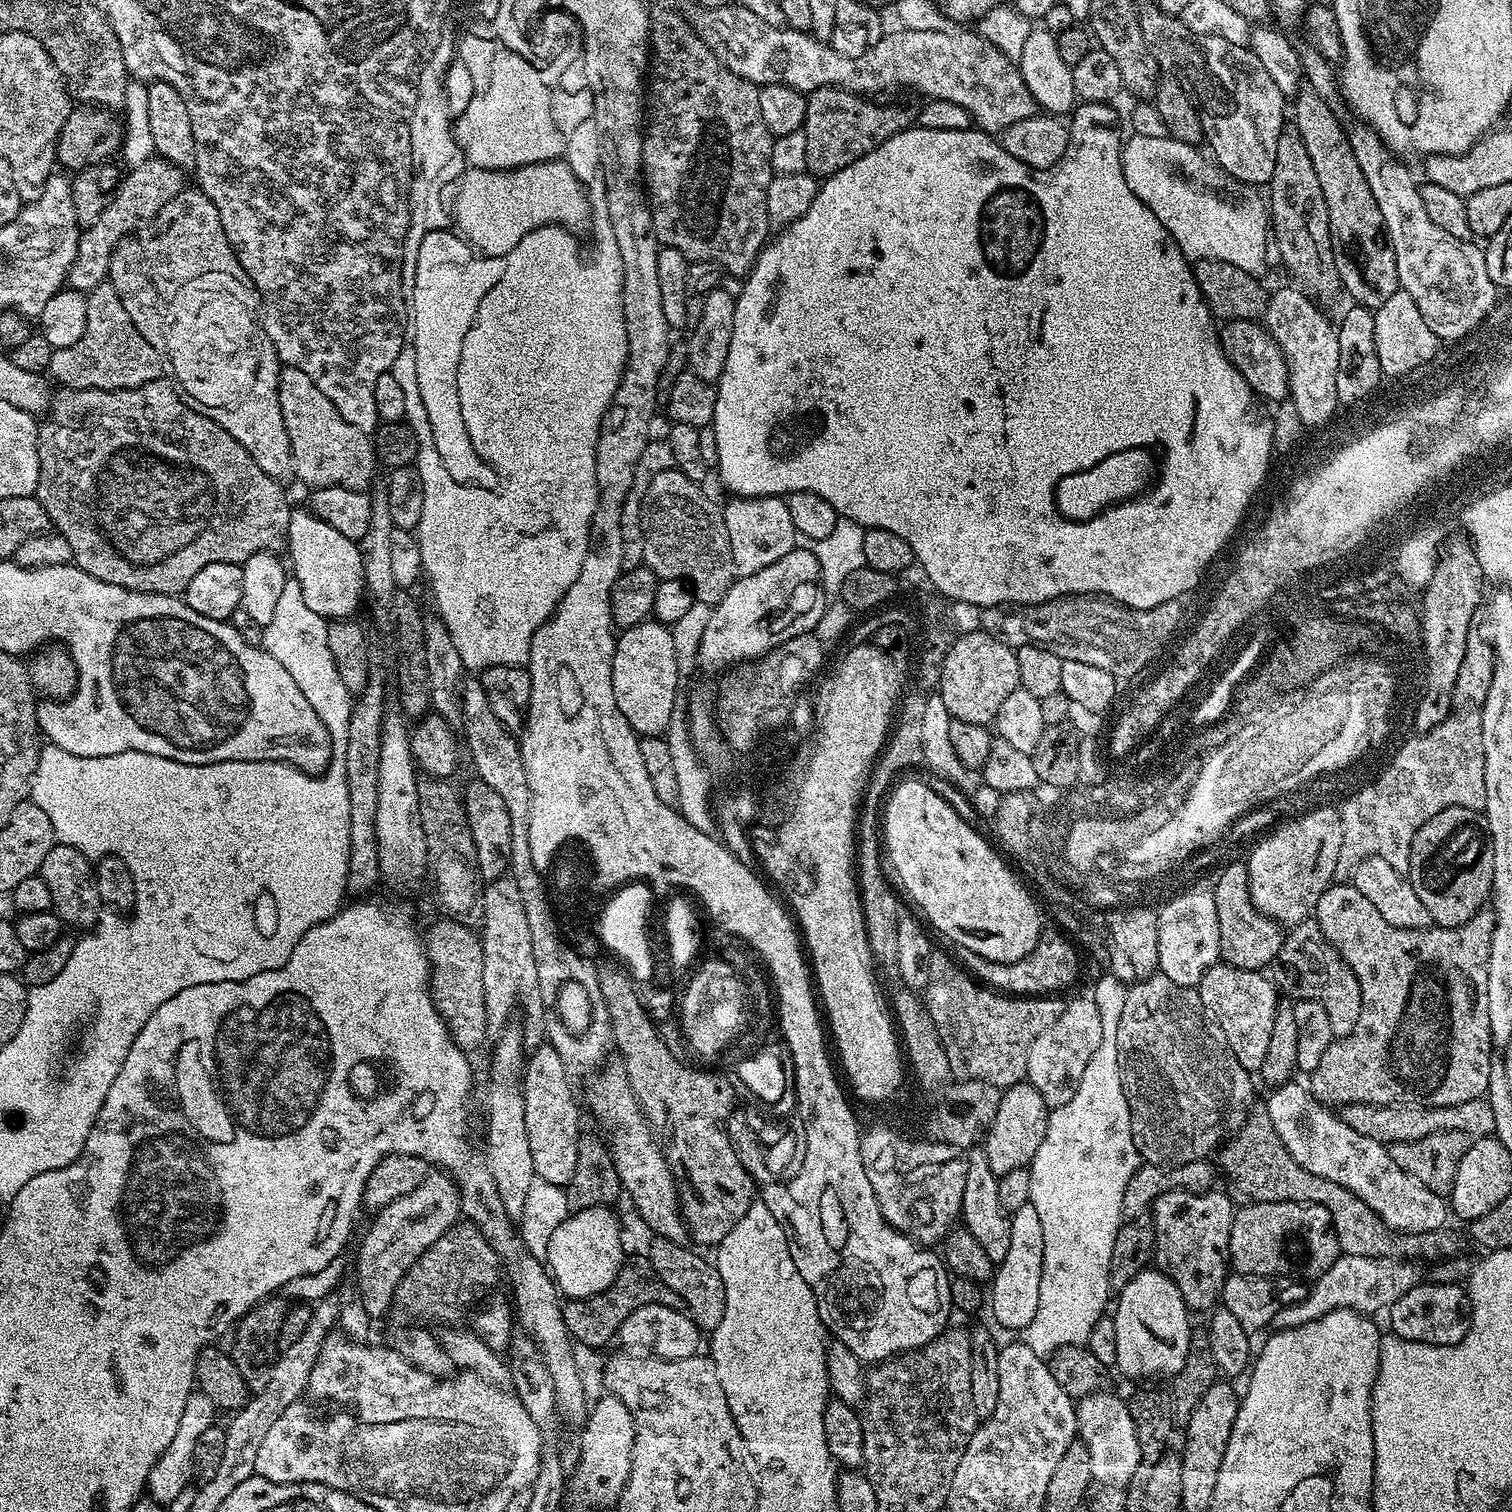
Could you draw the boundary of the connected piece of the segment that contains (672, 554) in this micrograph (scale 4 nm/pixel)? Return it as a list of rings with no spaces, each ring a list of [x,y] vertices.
[[[675,466],[662,470],[662,474],[654,474],[647,490],[644,491],[642,501],[643,567],[648,568],[660,580],[687,582],[693,597],[699,603],[715,606],[724,597],[734,579],[730,534],[726,530],[721,505],[716,505],[700,487],[697,481],[686,478],[686,474],[682,474]]]

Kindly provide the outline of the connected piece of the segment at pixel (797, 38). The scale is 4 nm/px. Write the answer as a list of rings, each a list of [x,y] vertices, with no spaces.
[[[726,2],[720,8],[693,7],[691,11],[691,26],[700,35],[702,42],[710,46],[712,53],[731,72],[757,86],[781,84],[805,94],[819,88],[835,86],[857,94],[880,94],[876,92],[884,92],[891,84],[897,84],[900,88],[913,88],[914,91],[921,92],[921,97],[955,102],[956,105],[965,107],[972,115],[975,127],[989,134],[1002,134],[1010,126],[1014,126],[1014,122],[1022,122],[1022,118],[1030,118],[1038,112],[1036,99],[1030,94],[1019,67],[998,46],[992,45],[976,30],[948,32],[949,30],[910,30],[901,27],[900,32],[889,31],[873,39],[866,54],[859,58],[842,58],[842,54],[834,51],[827,42],[816,40],[808,32],[799,32],[787,26],[766,26],[762,18],[750,14],[750,10],[742,10],[734,2]]]

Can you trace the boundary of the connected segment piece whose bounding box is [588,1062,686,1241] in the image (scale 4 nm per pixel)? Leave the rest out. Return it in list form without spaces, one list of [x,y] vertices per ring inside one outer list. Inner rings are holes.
[[[605,1063],[602,1070],[597,1071],[592,1078],[592,1085],[588,1088],[588,1108],[604,1123],[604,1128],[612,1139],[610,1151],[618,1170],[621,1189],[632,1199],[637,1214],[648,1223],[652,1234],[664,1236],[667,1240],[683,1241],[686,1236],[686,1221],[682,1215],[680,1192],[676,1188],[677,1177],[668,1163],[668,1157],[664,1155],[660,1141],[654,1138],[640,1104],[634,1098],[634,1090],[630,1090],[623,1064]]]

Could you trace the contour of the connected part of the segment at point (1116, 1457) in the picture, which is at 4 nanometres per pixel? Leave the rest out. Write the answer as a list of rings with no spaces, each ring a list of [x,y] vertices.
[[[1108,1390],[1079,1397],[1076,1404],[1076,1431],[1079,1443],[1090,1450],[1090,1470],[1097,1485],[1127,1486],[1137,1479],[1136,1471],[1142,1463],[1140,1443],[1134,1418],[1128,1413],[1128,1405],[1123,1399],[1111,1396]]]

